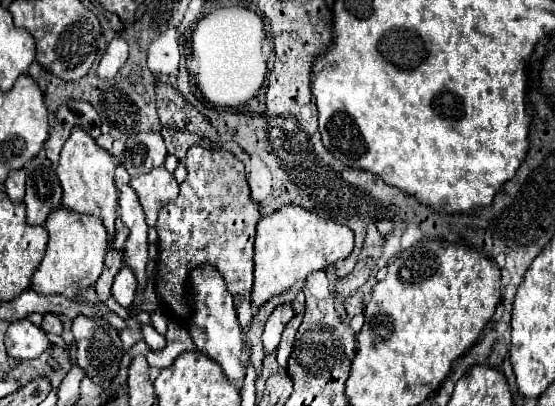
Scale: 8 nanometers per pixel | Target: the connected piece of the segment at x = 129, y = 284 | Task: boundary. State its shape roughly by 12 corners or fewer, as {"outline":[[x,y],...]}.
{"outline":[[122,267],[112,285],[112,297],[130,307],[138,281]]}

